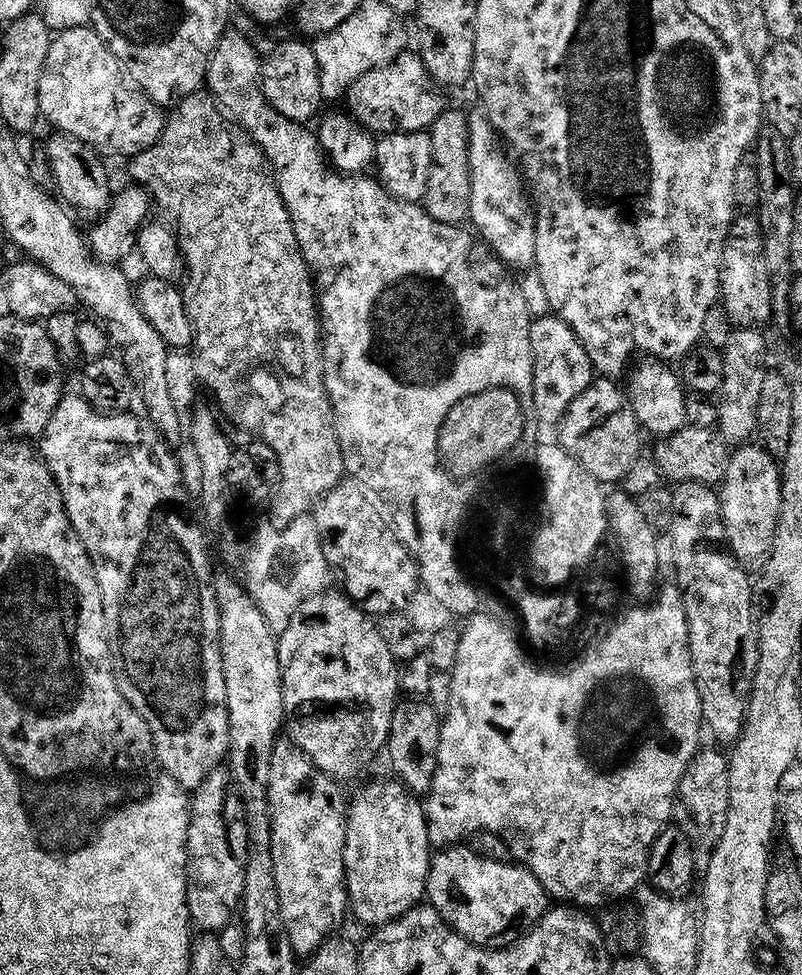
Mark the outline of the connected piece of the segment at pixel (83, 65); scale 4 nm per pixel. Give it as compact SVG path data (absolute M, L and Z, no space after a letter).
M79 28L57 31L42 66L42 78L38 82L40 115L53 124L57 133L78 138L101 154L131 158L146 150L162 134L165 113L161 105L155 104L141 88L137 88L128 75L124 63L106 46L95 28Z

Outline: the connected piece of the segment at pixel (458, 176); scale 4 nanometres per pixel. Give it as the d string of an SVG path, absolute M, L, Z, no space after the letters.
M445 107L427 129L432 151L430 178L422 201L432 218L447 224L463 225L470 210L470 166L468 165L468 116L460 108Z

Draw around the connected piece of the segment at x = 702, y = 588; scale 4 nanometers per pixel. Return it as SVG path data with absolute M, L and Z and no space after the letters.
M688 481L675 485L671 491L674 580L684 598L700 715L707 731L709 728L721 740L721 745L728 746L740 733L754 682L754 670L758 666L752 580L744 565L739 564L728 550L717 489L710 484Z

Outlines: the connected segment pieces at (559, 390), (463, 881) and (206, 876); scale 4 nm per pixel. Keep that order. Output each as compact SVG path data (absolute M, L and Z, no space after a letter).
M545 314L529 323L530 354L532 355L532 397L534 410L531 415L544 424L559 425L561 418L570 410L570 402L586 390L594 379L594 369L582 342L570 330L566 322L557 316Z
M448 846L431 857L428 861L428 877L424 880L424 891L426 893L427 903L436 911L452 929L462 938L466 938L471 944L478 944L481 948L503 948L515 942L518 937L523 936L529 928L533 928L540 920L540 917L548 911L550 907L550 897L544 891L544 887L540 885L540 880L533 872L529 872L527 868L516 862L503 864L502 862L490 862L486 858L482 858L478 854L474 854L471 847L468 846Z
M227 767L210 770L206 778L191 793L188 810L188 829L184 853L188 855L184 863L186 878L186 906L188 919L197 929L219 933L237 915L244 895L244 871L246 870L246 822L244 807L232 783L232 774Z

